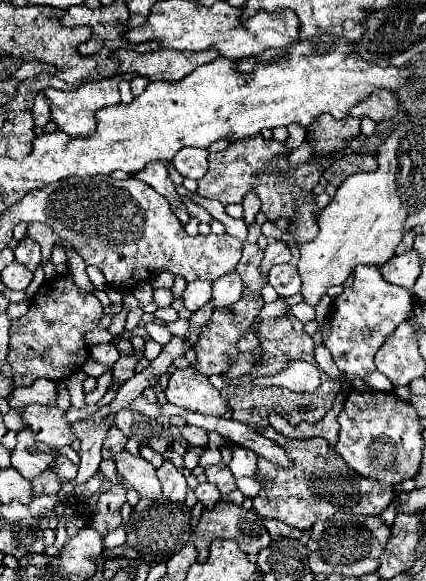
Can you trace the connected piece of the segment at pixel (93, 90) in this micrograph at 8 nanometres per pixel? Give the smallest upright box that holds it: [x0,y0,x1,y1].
[43,73,136,135]

